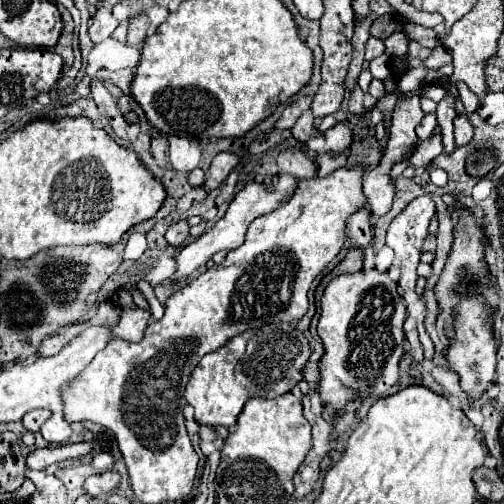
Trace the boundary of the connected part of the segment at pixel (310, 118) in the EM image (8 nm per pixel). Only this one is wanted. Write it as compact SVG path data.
M308 108L298 120L296 124L292 126L292 134L294 138L298 138L300 142L308 142L312 138L312 132L314 132L314 114L312 110Z

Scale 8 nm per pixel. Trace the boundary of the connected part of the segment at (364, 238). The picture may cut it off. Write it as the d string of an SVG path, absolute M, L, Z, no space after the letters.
M358 210L352 214L352 220L348 222L348 238L358 248L368 248L368 244L374 238L374 228L370 224L370 210Z

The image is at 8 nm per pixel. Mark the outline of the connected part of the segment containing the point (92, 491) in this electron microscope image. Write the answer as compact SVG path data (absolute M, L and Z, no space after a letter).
M106 470L102 474L90 476L84 482L84 490L90 496L106 496L110 492L114 492L114 488L120 484L120 474L116 470Z

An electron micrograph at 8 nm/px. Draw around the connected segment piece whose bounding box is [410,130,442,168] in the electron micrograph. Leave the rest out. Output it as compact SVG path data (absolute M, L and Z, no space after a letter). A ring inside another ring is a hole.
M434 130L432 138L420 142L416 146L416 150L410 154L410 166L416 166L416 168L424 168L432 162L434 156L442 154L442 132L440 130Z

